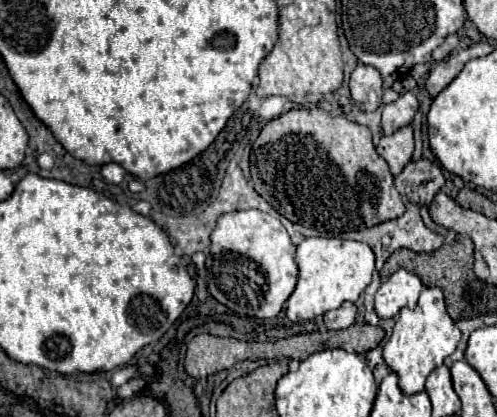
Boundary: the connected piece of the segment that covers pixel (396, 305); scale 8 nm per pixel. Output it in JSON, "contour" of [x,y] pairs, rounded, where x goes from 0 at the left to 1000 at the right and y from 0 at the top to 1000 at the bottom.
{"contour":[[[801,645],[781,674],[773,674],[757,703],[757,755],[765,765],[789,765],[805,751],[809,736],[833,741],[841,707],[849,698],[849,674],[817,645]]]}

